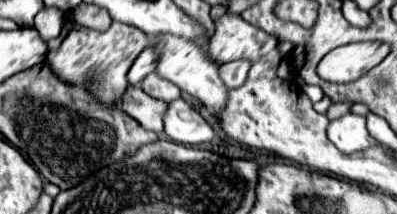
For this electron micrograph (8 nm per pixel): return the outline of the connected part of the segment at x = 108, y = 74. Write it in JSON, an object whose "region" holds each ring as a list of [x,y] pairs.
{"region":[[[115,21],[107,31],[99,31],[99,33],[95,29],[87,29],[77,23],[71,23],[71,29],[65,33],[65,37],[61,37],[59,43],[57,39],[49,41],[47,65],[61,81],[85,87],[103,103],[103,107],[109,109],[115,107],[121,95],[125,93],[129,85],[127,71],[133,65],[139,51],[143,51],[147,45],[149,43],[145,43],[143,31],[125,23]]]}

